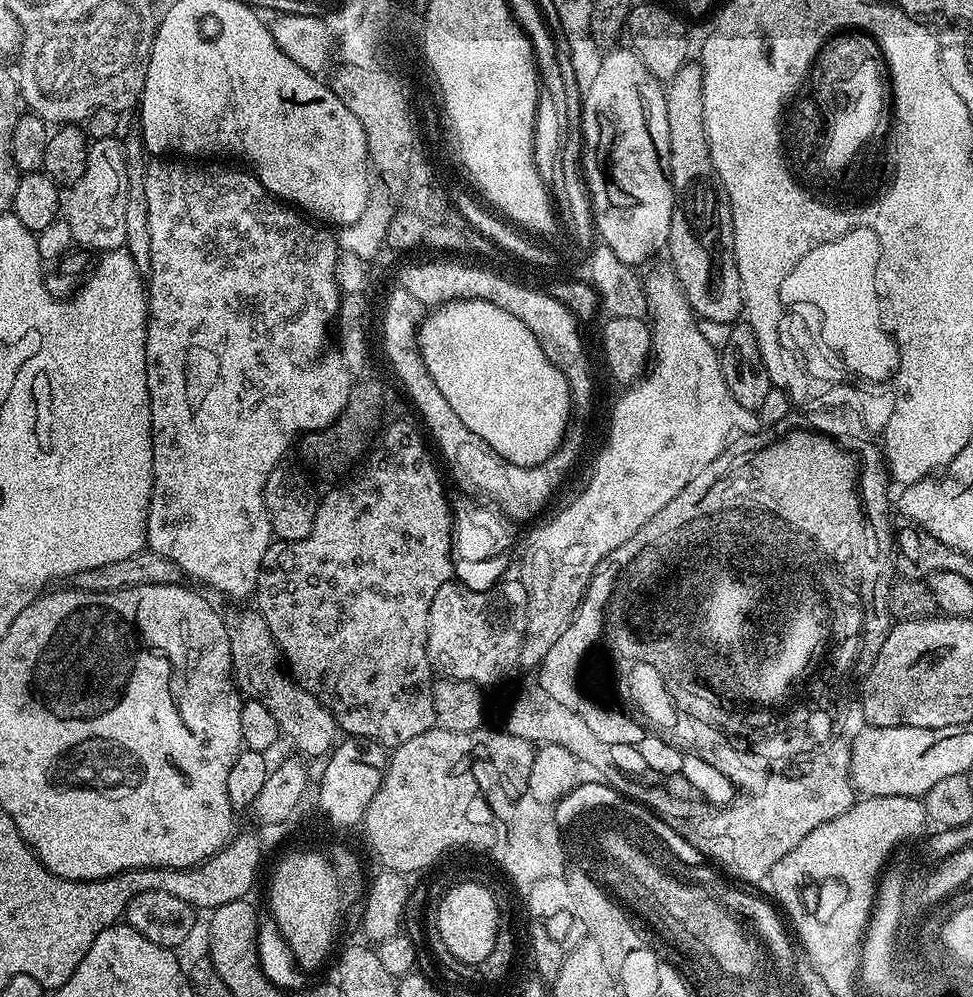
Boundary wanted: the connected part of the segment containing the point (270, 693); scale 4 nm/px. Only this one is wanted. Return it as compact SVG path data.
M251 611L236 612L233 616L225 615L224 625L228 628L234 661L234 680L239 691L244 691L245 697L261 703L273 716L279 728L278 738L263 752L268 776L275 776L293 754L304 758L327 757L336 747L342 733L336 725L336 719L332 717L332 711L325 708L319 700L305 695L297 681L286 671L282 663L280 644L274 634L270 634L270 626L266 626L259 611Z

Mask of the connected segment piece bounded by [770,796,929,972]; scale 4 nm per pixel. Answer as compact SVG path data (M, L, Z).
M864 796L857 799L850 810L846 810L846 814L838 814L838 818L830 818L830 822L822 822L822 826L810 830L798 842L798 846L794 846L785 856L778 858L778 862L774 862L770 879L774 886L775 903L782 909L799 947L804 947L815 971L827 969L831 972L833 964L846 967L857 963L864 931L868 929L872 904L876 901L876 882L880 879L885 864L889 863L891 852L899 844L922 835L924 828L928 827L923 799L914 796Z

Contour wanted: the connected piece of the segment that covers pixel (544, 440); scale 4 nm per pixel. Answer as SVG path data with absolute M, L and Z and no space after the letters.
M485 300L450 301L439 307L433 307L421 321L418 345L426 370L430 370L430 378L434 378L434 382L438 382L438 390L442 390L446 402L450 402L454 414L458 414L458 418L462 418L462 422L466 422L470 431L478 434L478 438L482 438L482 442L486 442L494 451L502 454L502 458L520 466L533 468L546 462L546 458L550 458L550 454L554 454L560 449L560 443L565 438L570 417L573 415L572 395L568 389L568 383L564 375L550 362L550 358L546 358L542 346L538 346L538 338L534 338L534 334L530 334L530 330L526 330L525 324L518 318L514 318L514 314L506 314L506 310L494 306L494 302L486 302Z

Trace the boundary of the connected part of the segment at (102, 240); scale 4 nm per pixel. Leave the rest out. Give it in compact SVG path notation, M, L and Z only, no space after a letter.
M117 137L93 141L88 148L86 170L69 189L64 204L64 219L70 226L73 243L97 252L123 247L126 238L125 166L127 151Z

